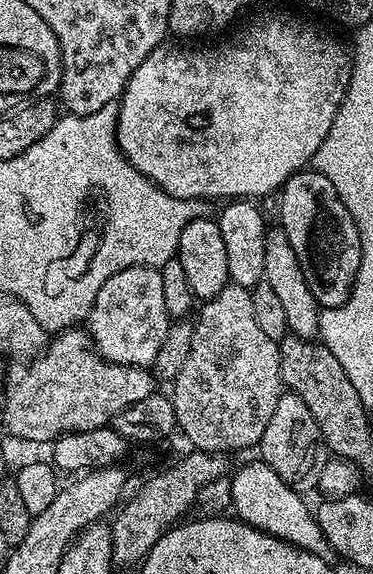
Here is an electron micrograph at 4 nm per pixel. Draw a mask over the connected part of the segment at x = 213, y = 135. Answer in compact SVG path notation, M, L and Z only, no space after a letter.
M267 16L260 22L240 44L223 44L220 48L154 48L147 55L145 62L133 70L127 88L117 104L115 121L115 143L122 152L124 161L136 168L163 192L182 200L202 201L203 196L227 196L223 198L259 198L270 192L278 193L283 183L293 174L304 171L314 161L317 150L321 150L321 142L325 142L325 134L329 134L329 126L333 126L333 118L337 118L337 110L347 93L351 81L352 53L335 36L322 32L315 24L302 20L299 16Z

